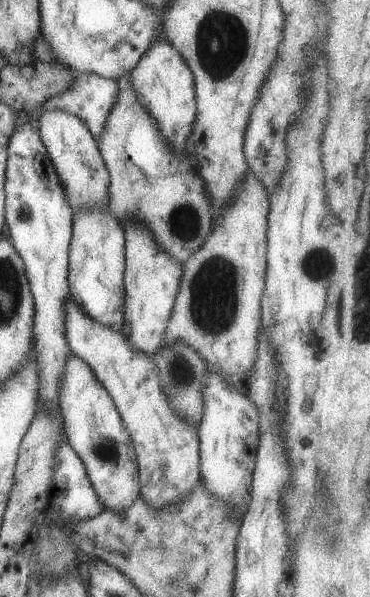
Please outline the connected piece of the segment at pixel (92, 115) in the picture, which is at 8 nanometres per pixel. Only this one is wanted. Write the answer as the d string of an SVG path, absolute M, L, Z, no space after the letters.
M74 71L74 78L72 78L72 84L60 92L58 96L52 96L48 98L44 104L38 106L41 111L60 110L60 112L66 112L66 114L72 114L76 116L78 120L82 120L88 128L88 132L92 134L92 138L98 142L98 136L102 132L102 126L106 122L106 114L110 112L114 100L116 100L116 94L118 94L118 84L115 80L110 80L97 74L86 74L86 72Z

